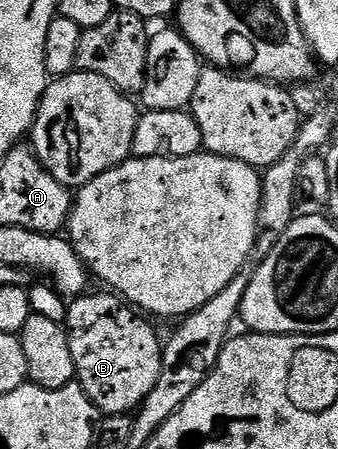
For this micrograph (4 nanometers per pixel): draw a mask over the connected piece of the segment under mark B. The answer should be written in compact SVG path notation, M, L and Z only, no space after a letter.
M101 290L95 296L83 294L71 299L68 304L66 321L66 337L68 350L72 350L74 375L76 382L82 387L86 397L94 403L99 413L106 416L125 416L142 407L142 403L152 394L156 382L160 378L162 365L163 341L158 341L149 319L143 318L126 301L109 291Z

